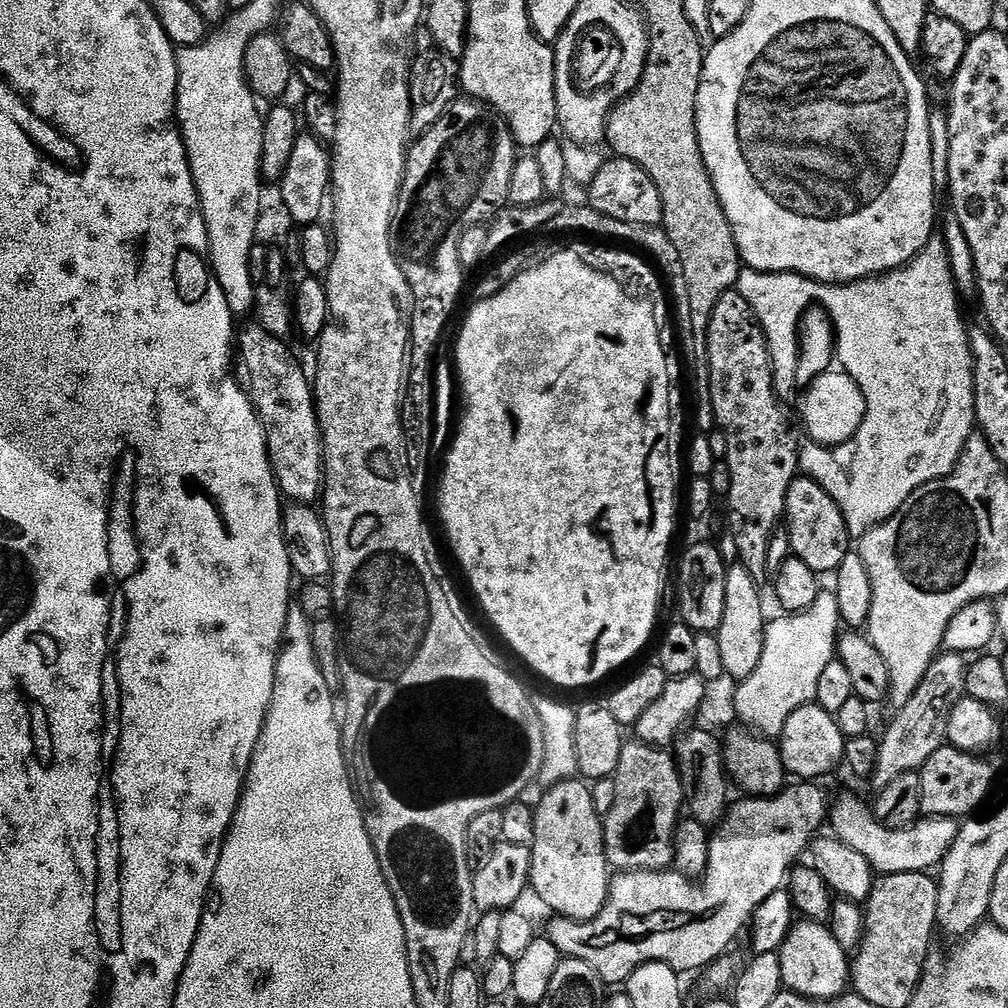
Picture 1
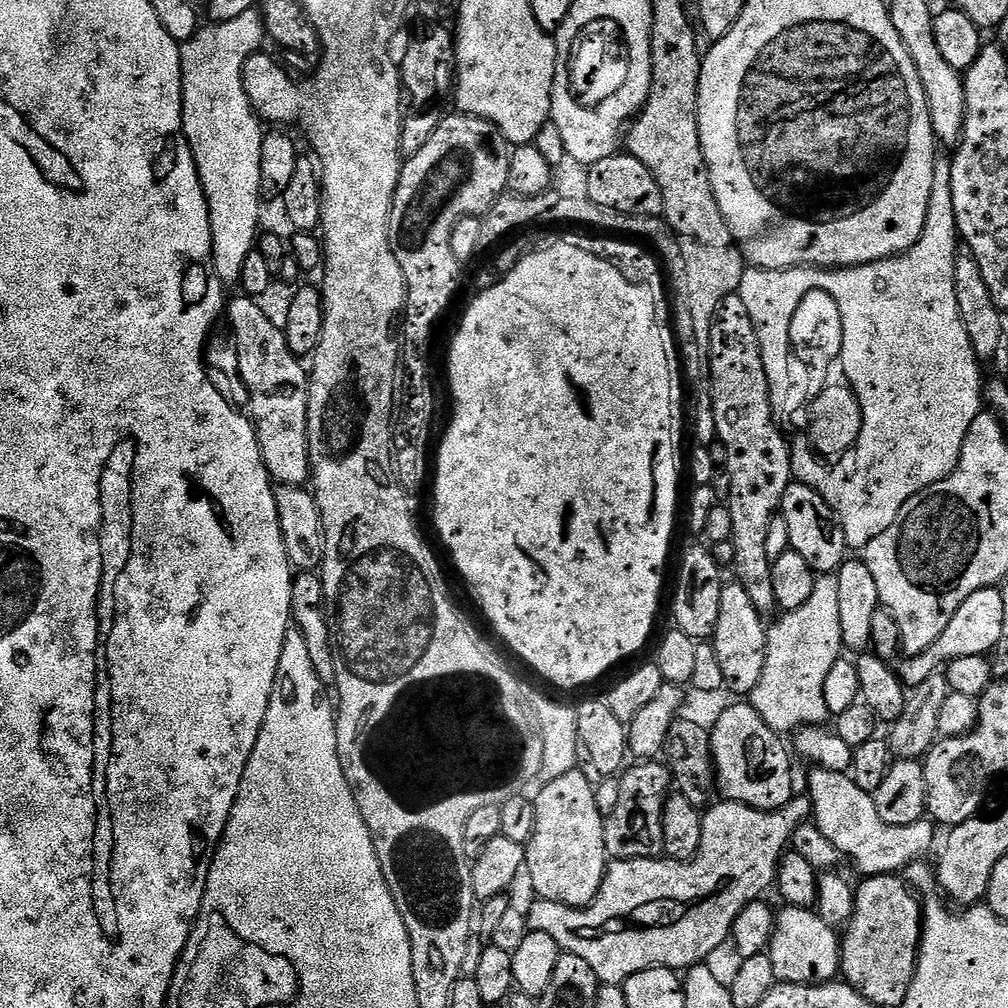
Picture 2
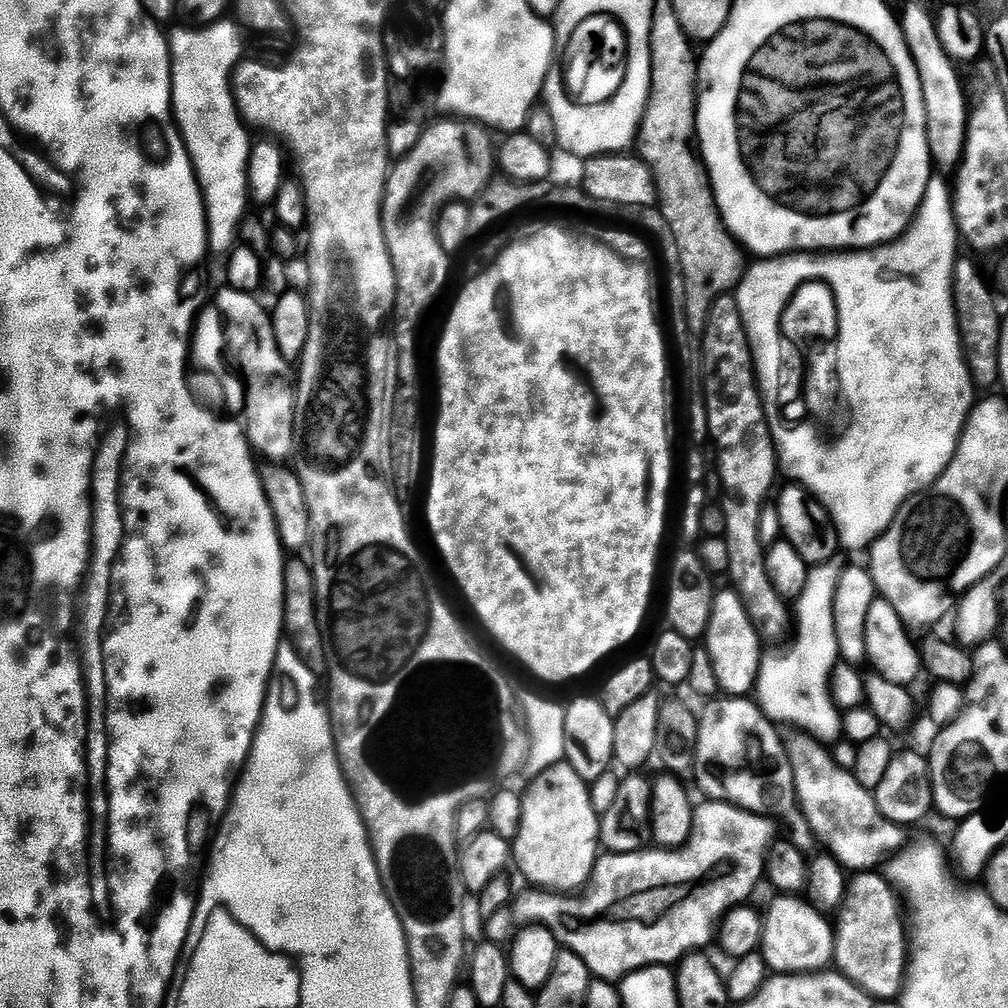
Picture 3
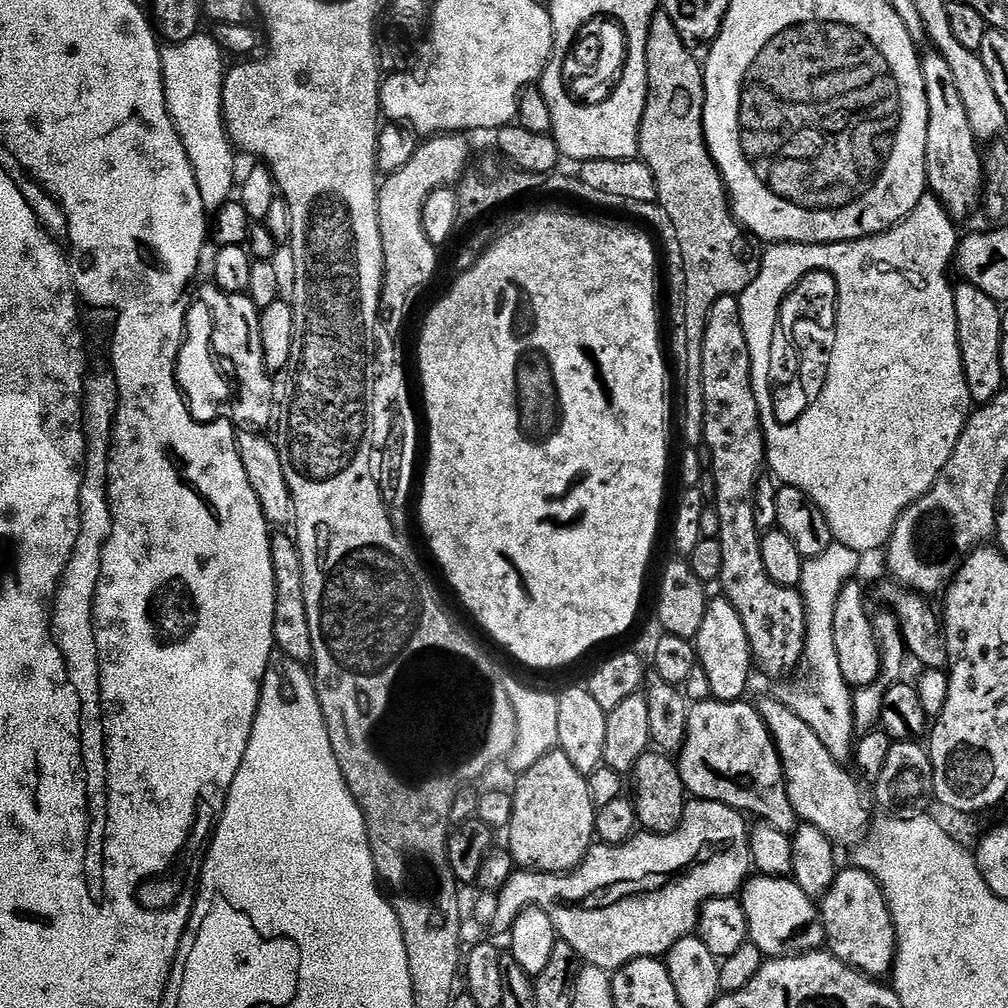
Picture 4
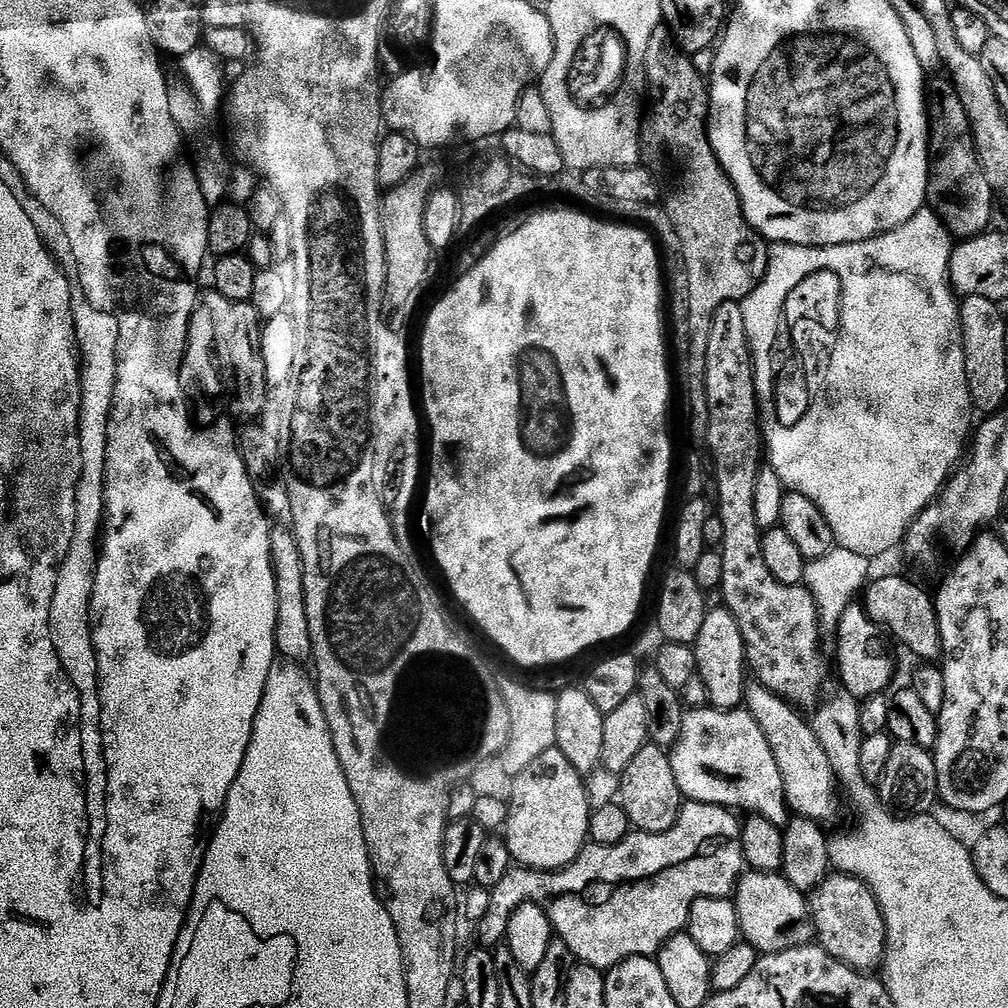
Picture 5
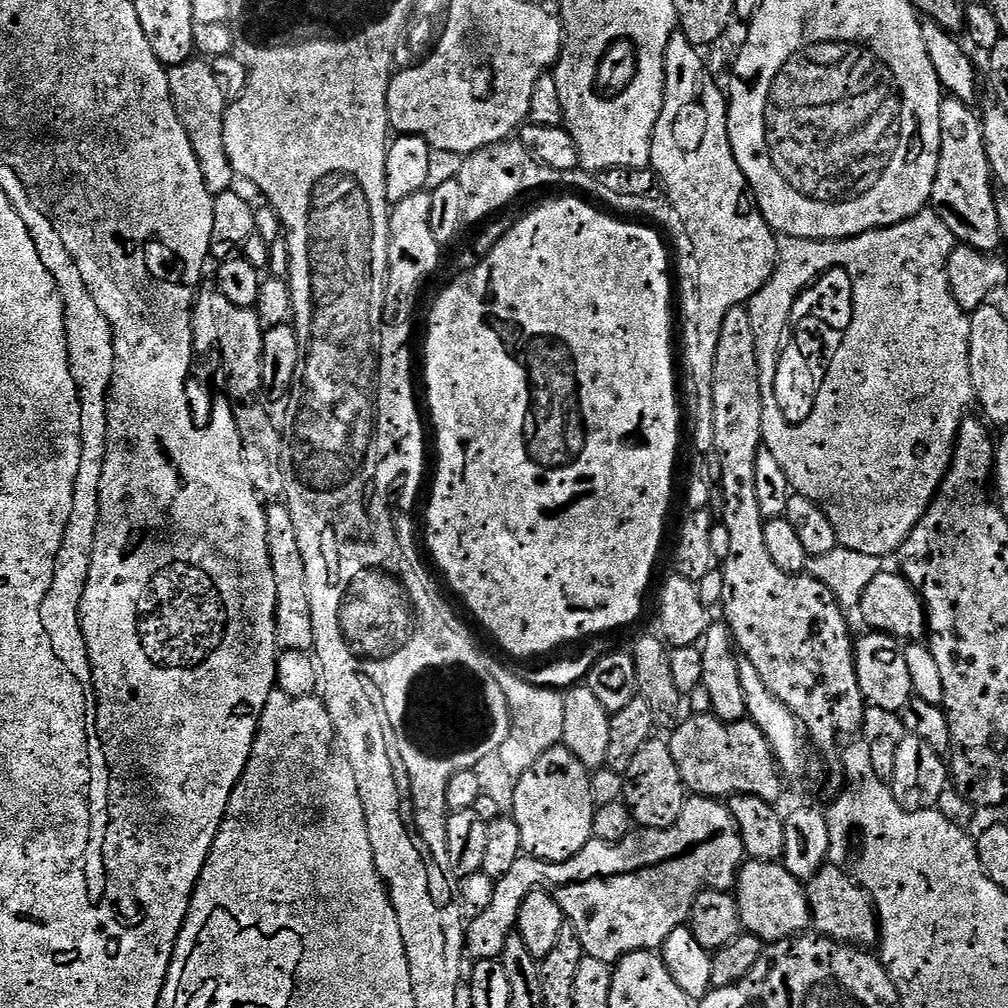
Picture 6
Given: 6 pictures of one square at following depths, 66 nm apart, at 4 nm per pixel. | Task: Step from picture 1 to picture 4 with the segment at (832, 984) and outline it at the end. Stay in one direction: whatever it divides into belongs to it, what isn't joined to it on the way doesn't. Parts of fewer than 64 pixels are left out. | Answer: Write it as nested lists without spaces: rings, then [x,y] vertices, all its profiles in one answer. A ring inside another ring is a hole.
[[[762,875],[751,877],[742,889],[740,901],[749,916],[748,934],[751,943],[766,958],[803,956],[807,952],[819,952],[825,947],[824,925],[818,922],[817,905],[800,890],[793,879]]]

